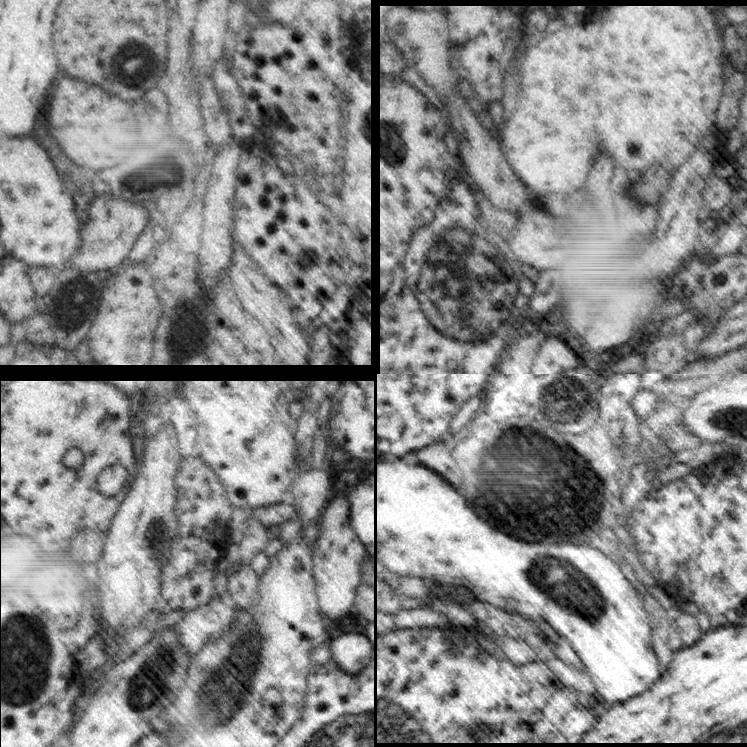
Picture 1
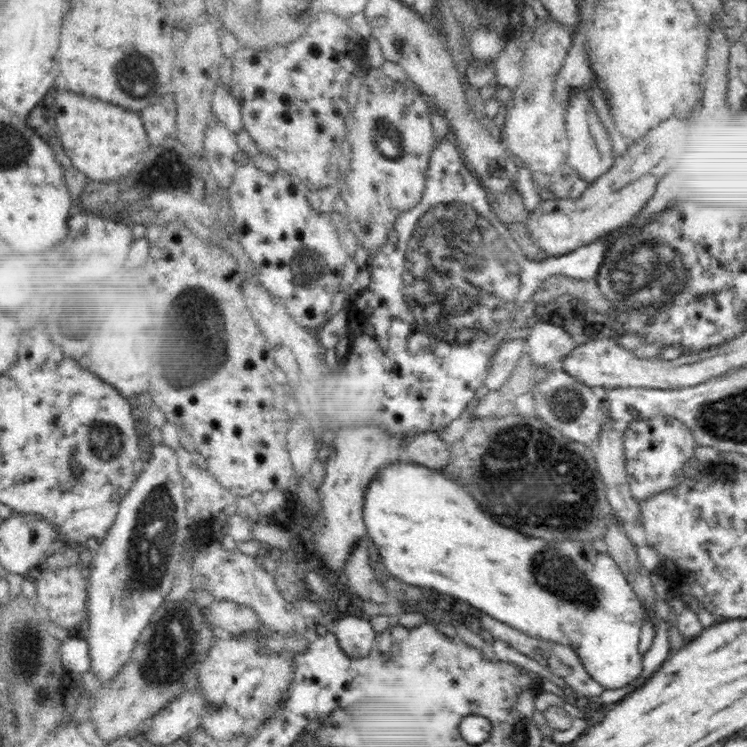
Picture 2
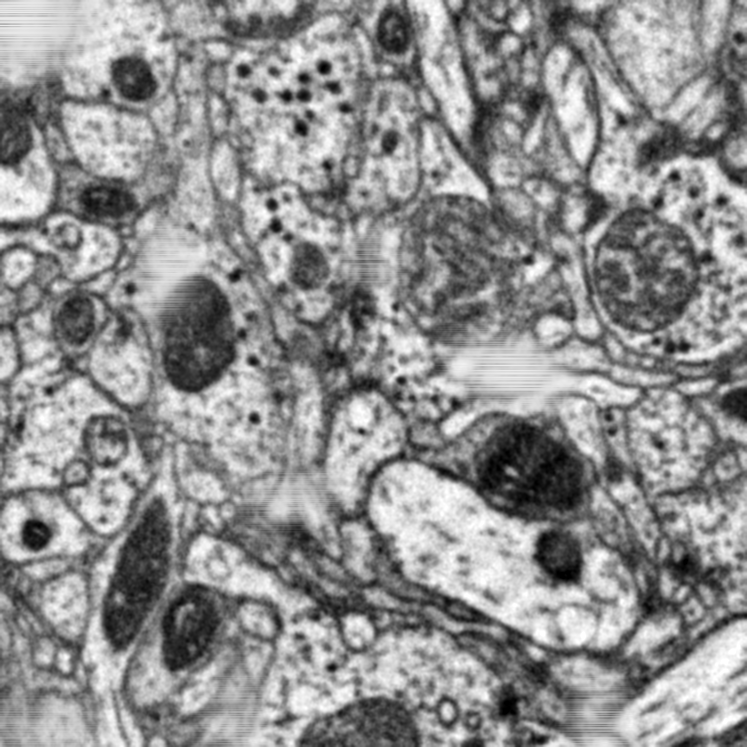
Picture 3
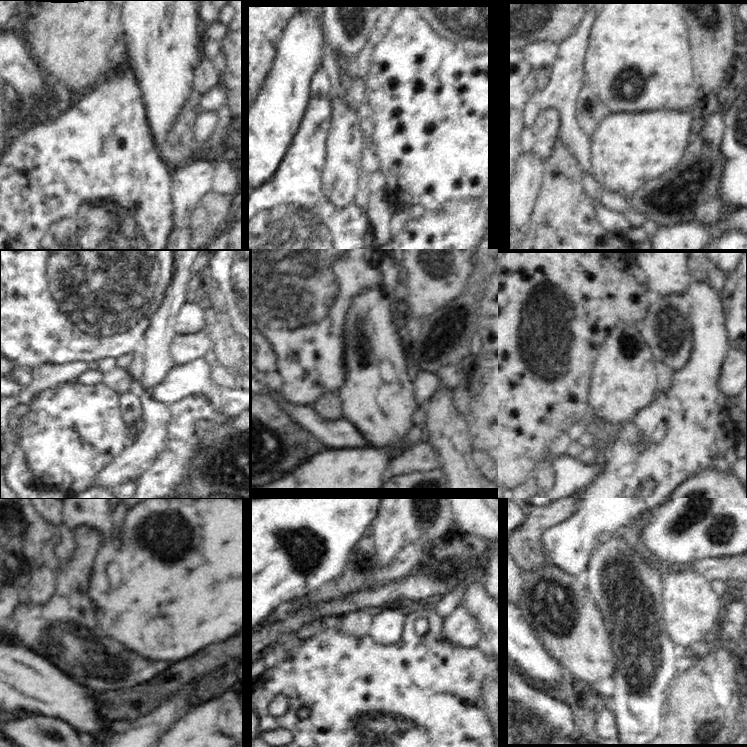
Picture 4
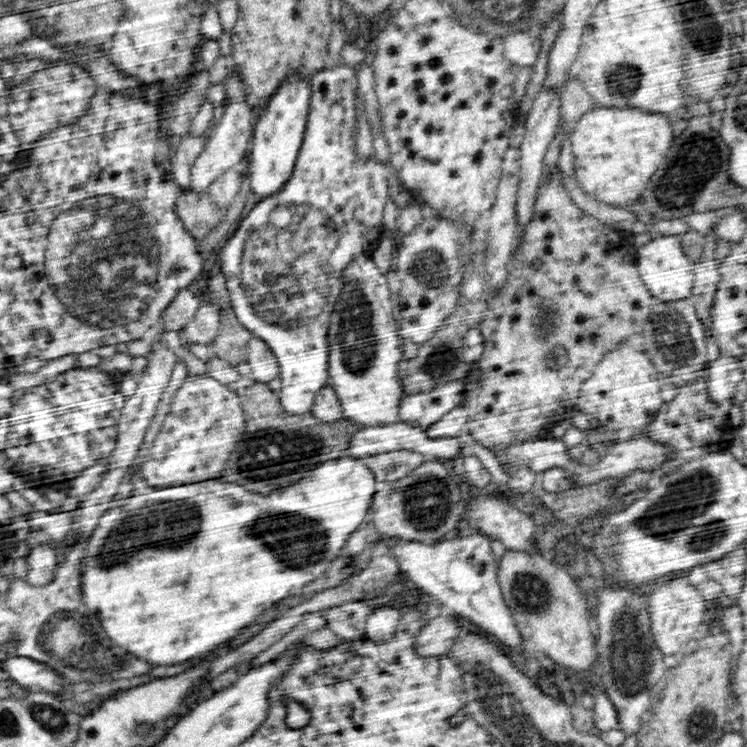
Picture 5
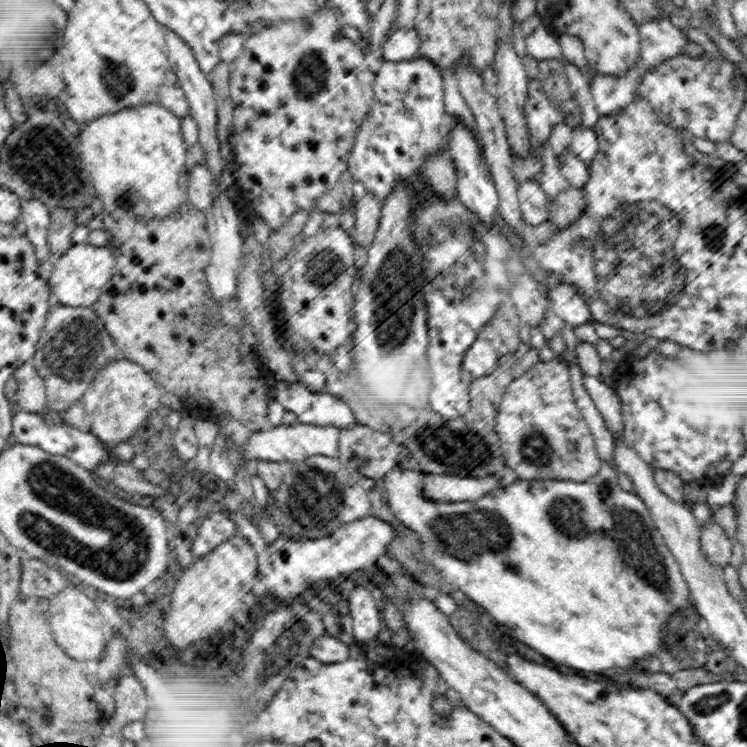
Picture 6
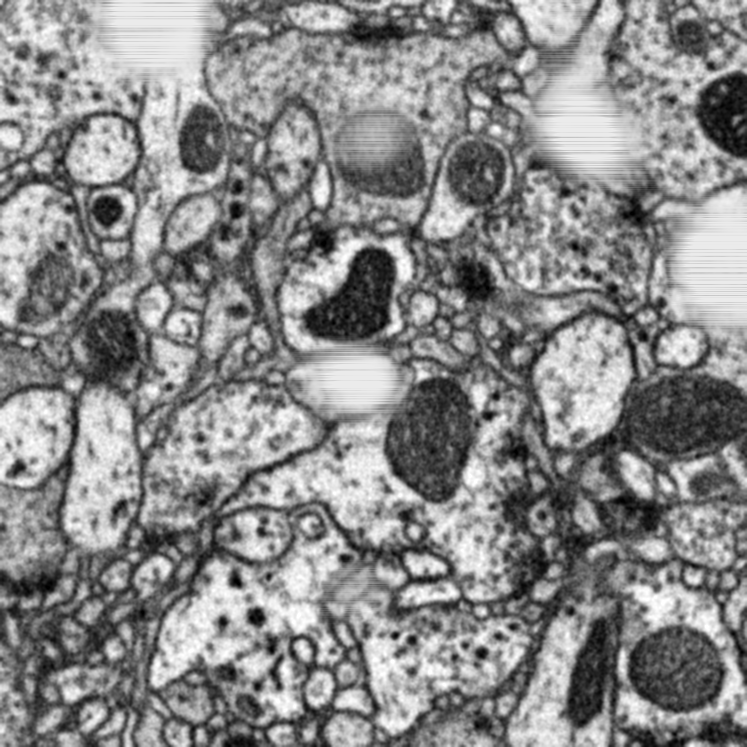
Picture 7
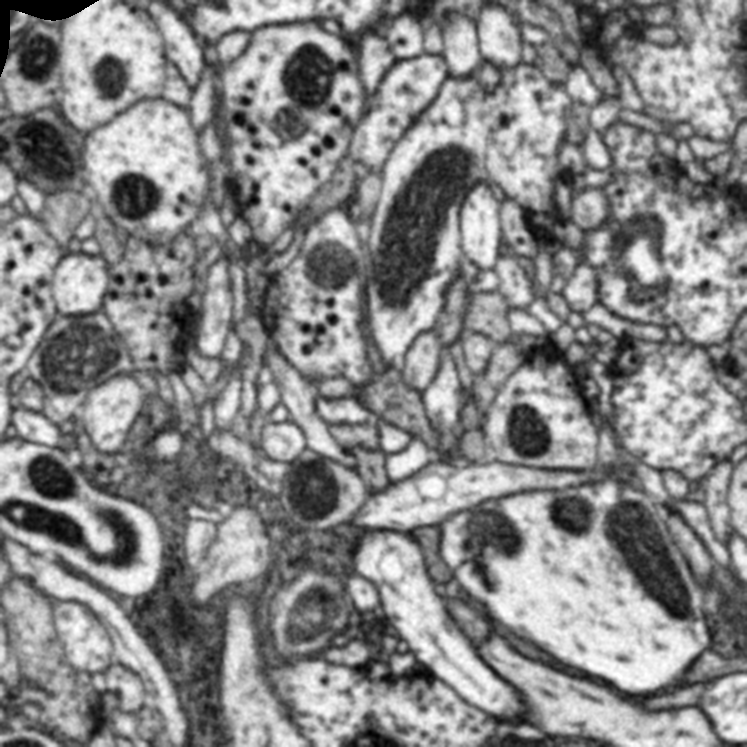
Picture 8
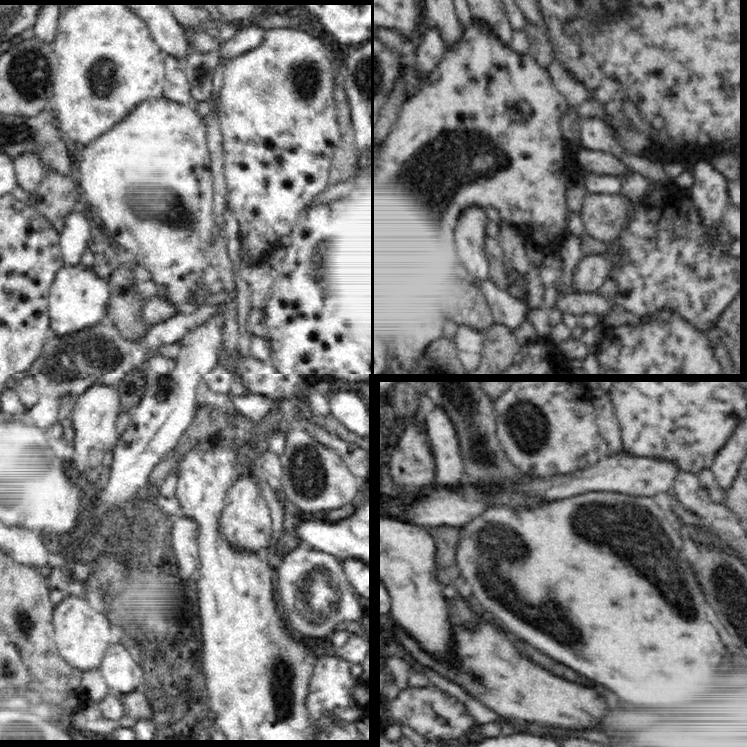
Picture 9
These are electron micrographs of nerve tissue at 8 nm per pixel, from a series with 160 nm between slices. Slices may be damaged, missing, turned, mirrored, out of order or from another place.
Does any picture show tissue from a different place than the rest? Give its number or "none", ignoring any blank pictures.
7

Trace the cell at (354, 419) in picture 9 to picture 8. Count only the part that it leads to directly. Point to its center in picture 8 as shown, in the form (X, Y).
(338, 410)

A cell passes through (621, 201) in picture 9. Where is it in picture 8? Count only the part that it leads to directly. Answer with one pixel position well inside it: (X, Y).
(589, 209)

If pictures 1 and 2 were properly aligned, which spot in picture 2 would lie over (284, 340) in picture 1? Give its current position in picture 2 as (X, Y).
(287, 349)

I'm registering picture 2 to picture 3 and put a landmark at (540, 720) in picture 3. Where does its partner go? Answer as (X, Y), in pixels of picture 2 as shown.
(540, 720)

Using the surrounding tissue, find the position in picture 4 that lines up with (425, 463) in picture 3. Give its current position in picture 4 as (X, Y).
(323, 452)

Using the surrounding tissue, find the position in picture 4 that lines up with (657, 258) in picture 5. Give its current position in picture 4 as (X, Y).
(656, 261)

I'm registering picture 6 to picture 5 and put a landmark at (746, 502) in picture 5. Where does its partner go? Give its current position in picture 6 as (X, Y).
(0, 502)

